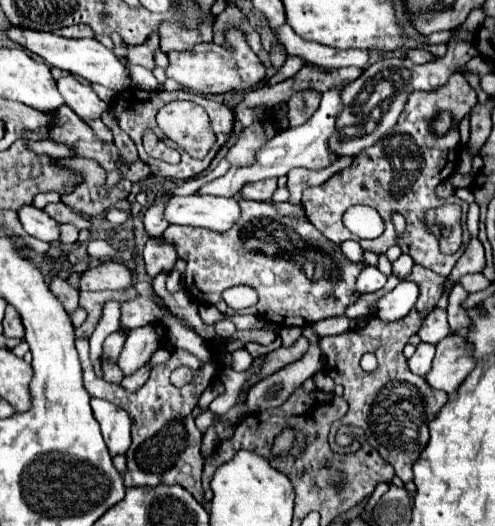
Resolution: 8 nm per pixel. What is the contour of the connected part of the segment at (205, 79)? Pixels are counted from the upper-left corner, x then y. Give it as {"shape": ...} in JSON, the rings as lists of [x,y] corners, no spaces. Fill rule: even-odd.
{"shape":[[[231,28],[225,32],[229,44],[233,46],[233,52],[225,50],[217,44],[197,44],[189,52],[171,52],[169,54],[169,68],[167,76],[183,84],[187,90],[201,92],[201,94],[225,94],[225,92],[237,92],[237,90],[251,90],[265,82],[265,66],[257,58],[257,54],[249,48],[245,36]]]}

